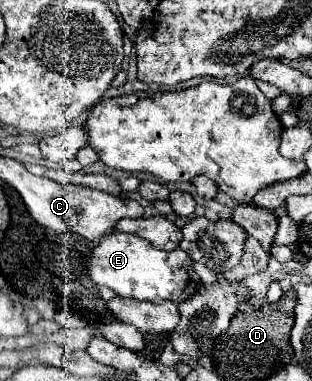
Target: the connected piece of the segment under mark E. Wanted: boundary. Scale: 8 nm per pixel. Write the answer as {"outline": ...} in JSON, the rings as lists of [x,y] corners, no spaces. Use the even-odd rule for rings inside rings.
{"outline":[[[109,233],[93,249],[89,259],[89,275],[97,285],[113,289],[119,297],[135,301],[153,301],[161,303],[165,299],[181,303],[189,299],[199,289],[199,279],[193,279],[193,261],[181,249],[159,251],[149,241],[143,241],[137,235],[127,233]]]}

